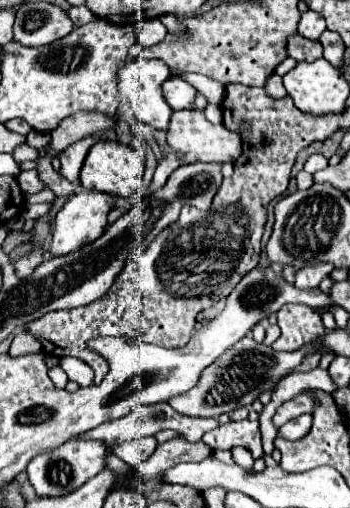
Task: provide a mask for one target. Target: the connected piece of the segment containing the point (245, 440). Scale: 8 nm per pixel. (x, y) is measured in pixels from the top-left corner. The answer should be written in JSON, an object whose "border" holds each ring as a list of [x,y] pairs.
{"border":[[[230,421],[208,431],[202,441],[212,449],[232,449],[236,445],[246,447],[254,459],[262,457],[262,435],[258,421]]]}

